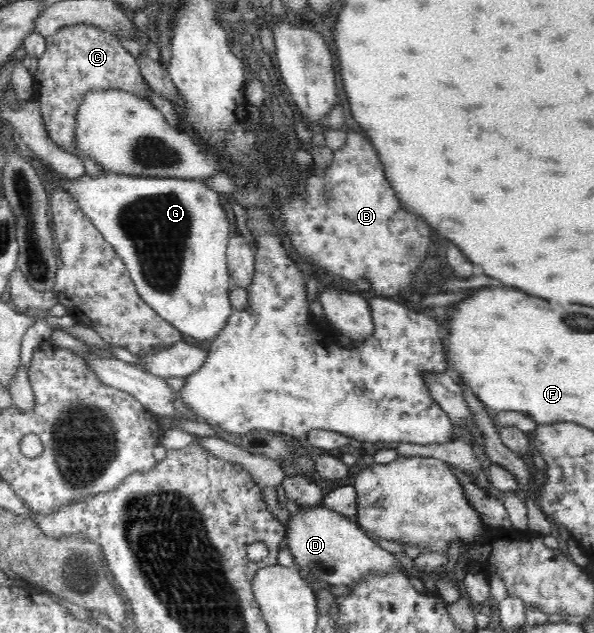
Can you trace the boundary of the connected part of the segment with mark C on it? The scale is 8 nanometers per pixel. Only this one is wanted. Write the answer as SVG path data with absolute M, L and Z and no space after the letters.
M77 24L64 26L63 29L57 30L56 33L46 37L46 49L44 53L37 58L39 68L35 70L35 91L39 94L39 106L42 119L48 133L49 138L53 140L53 144L59 145L61 149L76 156L75 146L75 114L78 113L78 106L81 104L85 92L95 89L117 88L129 93L135 93L139 97L149 101L152 104L147 93L147 82L144 75L141 74L140 67L136 58L130 53L117 39L109 36L109 33L102 32L99 28L94 28L89 24Z

